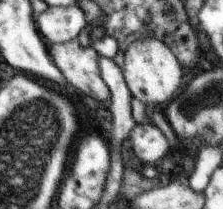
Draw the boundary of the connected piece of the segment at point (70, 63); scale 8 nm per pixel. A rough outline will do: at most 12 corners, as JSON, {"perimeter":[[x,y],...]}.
{"perimeter":[[78,38],[51,44],[68,85],[93,99],[110,99],[99,73],[101,56]]}

